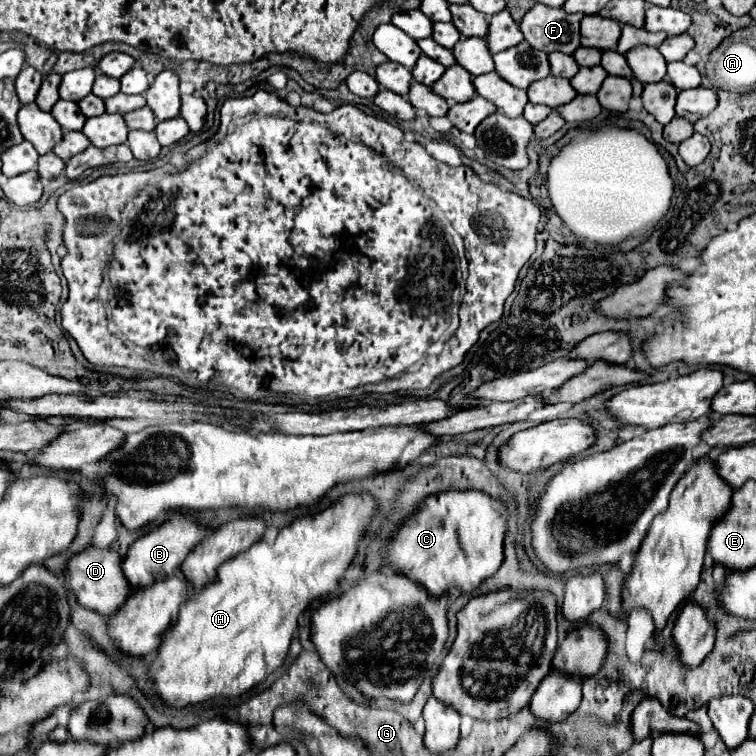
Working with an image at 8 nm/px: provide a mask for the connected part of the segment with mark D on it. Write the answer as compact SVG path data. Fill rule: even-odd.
M86 547L78 555L74 555L66 567L64 567L64 587L74 591L76 601L100 615L110 615L114 613L120 603L128 597L128 583L120 571L120 555L114 549L96 549L96 547Z

